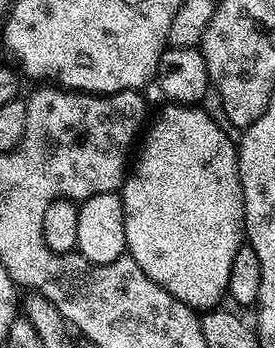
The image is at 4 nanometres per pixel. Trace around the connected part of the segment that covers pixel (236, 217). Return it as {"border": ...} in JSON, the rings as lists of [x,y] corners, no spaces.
{"border":[[[166,103],[164,107],[161,117],[154,124],[152,121],[148,125],[147,131],[144,133],[144,136],[146,135],[145,145],[141,148],[141,161],[134,168],[132,165],[131,171],[126,175],[125,183],[119,192],[125,211],[125,247],[128,255],[132,256],[135,262],[139,262],[143,274],[147,278],[151,278],[151,282],[163,286],[163,290],[167,290],[172,296],[179,298],[179,302],[183,302],[188,308],[213,310],[220,305],[217,303],[221,299],[223,301],[226,299],[229,291],[229,279],[231,278],[231,262],[235,259],[235,250],[239,250],[243,243],[245,203],[243,202],[241,179],[237,173],[238,145],[227,140],[227,135],[223,134],[223,130],[219,130],[219,126],[215,126],[215,122],[207,116],[200,106]]]}

